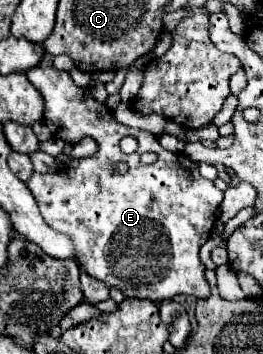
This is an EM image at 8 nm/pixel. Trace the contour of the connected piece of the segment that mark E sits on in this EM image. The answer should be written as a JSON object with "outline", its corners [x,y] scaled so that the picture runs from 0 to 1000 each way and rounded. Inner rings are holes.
{"outline":[[[125,189],[95,212],[171,280],[163,342],[202,387],[285,404],[338,381],[376,410],[376,427],[308,449],[300,472],[224,477],[217,489],[125,483],[103,511],[171,624],[202,647],[278,669],[323,766],[414,811],[452,811],[483,839],[574,850],[650,845],[681,828],[741,833],[749,845],[795,839],[757,698],[802,664],[848,540],[810,511],[772,506],[749,460],[703,432],[650,432],[574,376],[445,347],[422,308],[369,291],[338,251],[293,246],[255,201]],[[475,381],[529,398],[529,421],[498,438],[452,421],[452,398]],[[544,427],[589,427],[605,444],[597,460],[529,460]],[[445,455],[483,460],[490,489],[430,489]]]}

